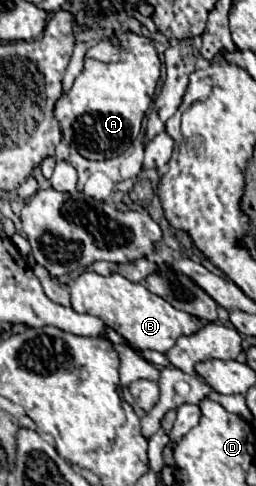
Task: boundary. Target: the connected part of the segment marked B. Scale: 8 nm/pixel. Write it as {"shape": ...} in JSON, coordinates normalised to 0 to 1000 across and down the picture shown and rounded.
{"shape":[[[320,560],[273,588],[281,634],[320,642],[320,630],[344,646],[398,654],[438,679],[453,679],[508,712],[539,720],[609,720],[648,728],[703,691],[742,691],[781,671],[750,658],[742,646],[688,638],[641,613],[594,605],[563,584],[516,584],[461,560],[430,568],[391,568],[375,560]]]}

